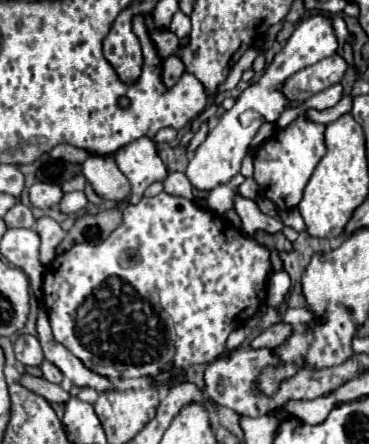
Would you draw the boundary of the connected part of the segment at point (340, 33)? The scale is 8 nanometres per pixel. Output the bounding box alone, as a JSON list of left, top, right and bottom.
[331,16,348,57]

